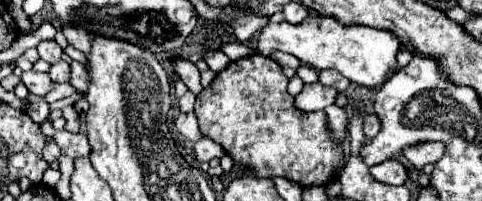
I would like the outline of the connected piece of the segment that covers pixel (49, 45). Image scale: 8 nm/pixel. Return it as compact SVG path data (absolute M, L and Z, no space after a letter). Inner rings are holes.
M44 40L44 42L38 44L38 54L48 64L54 64L54 62L58 62L62 58L62 48L54 40Z

